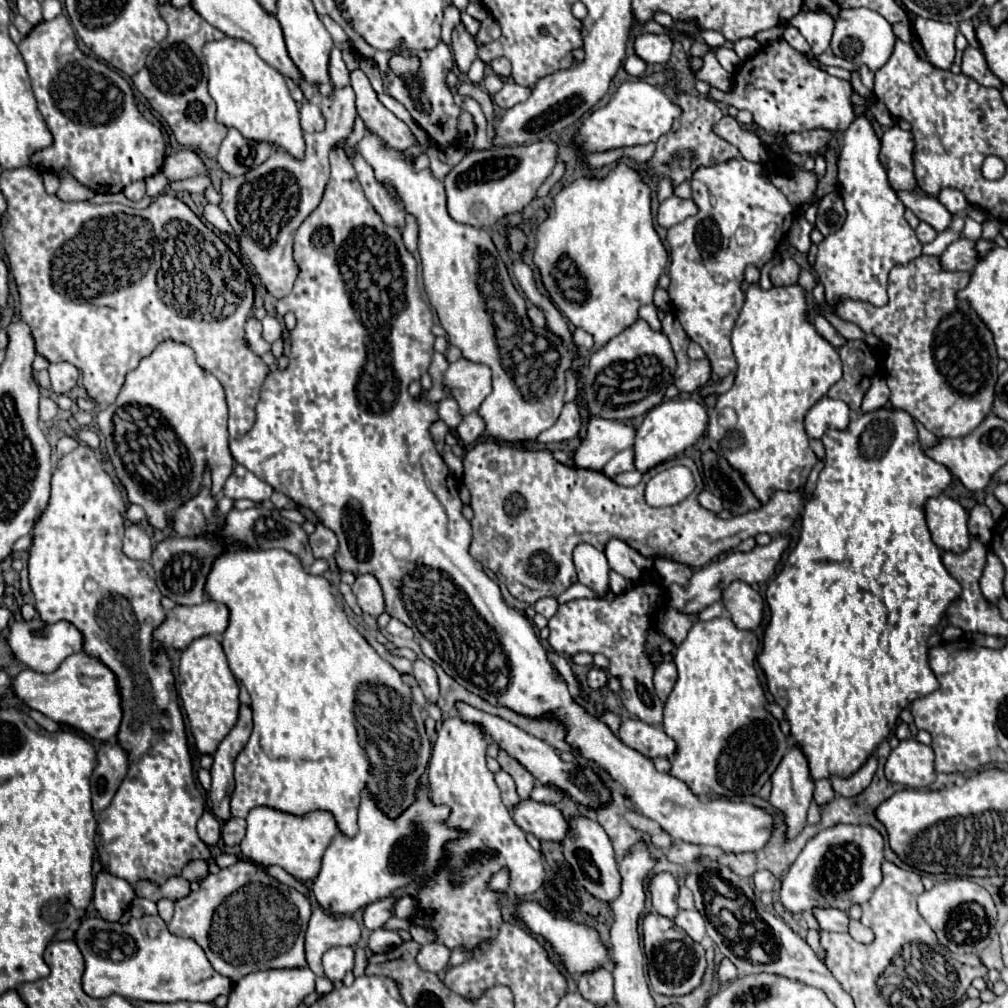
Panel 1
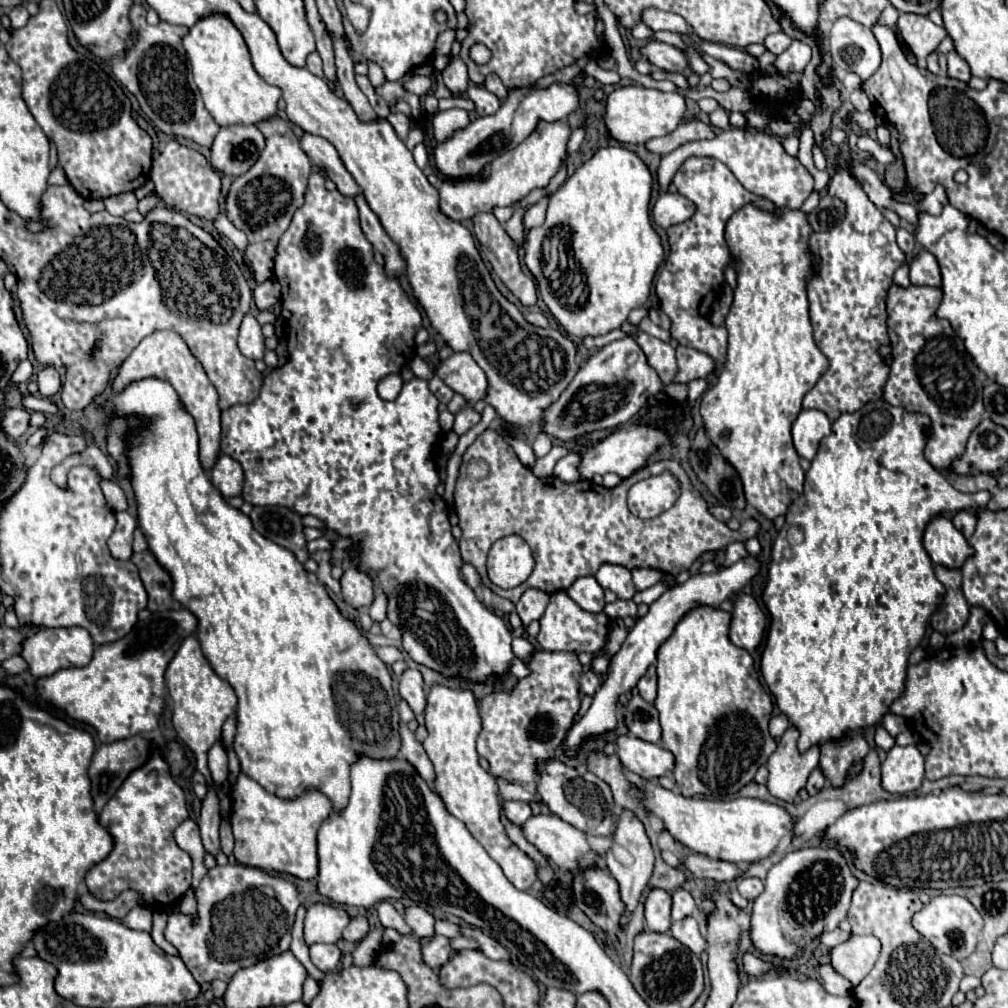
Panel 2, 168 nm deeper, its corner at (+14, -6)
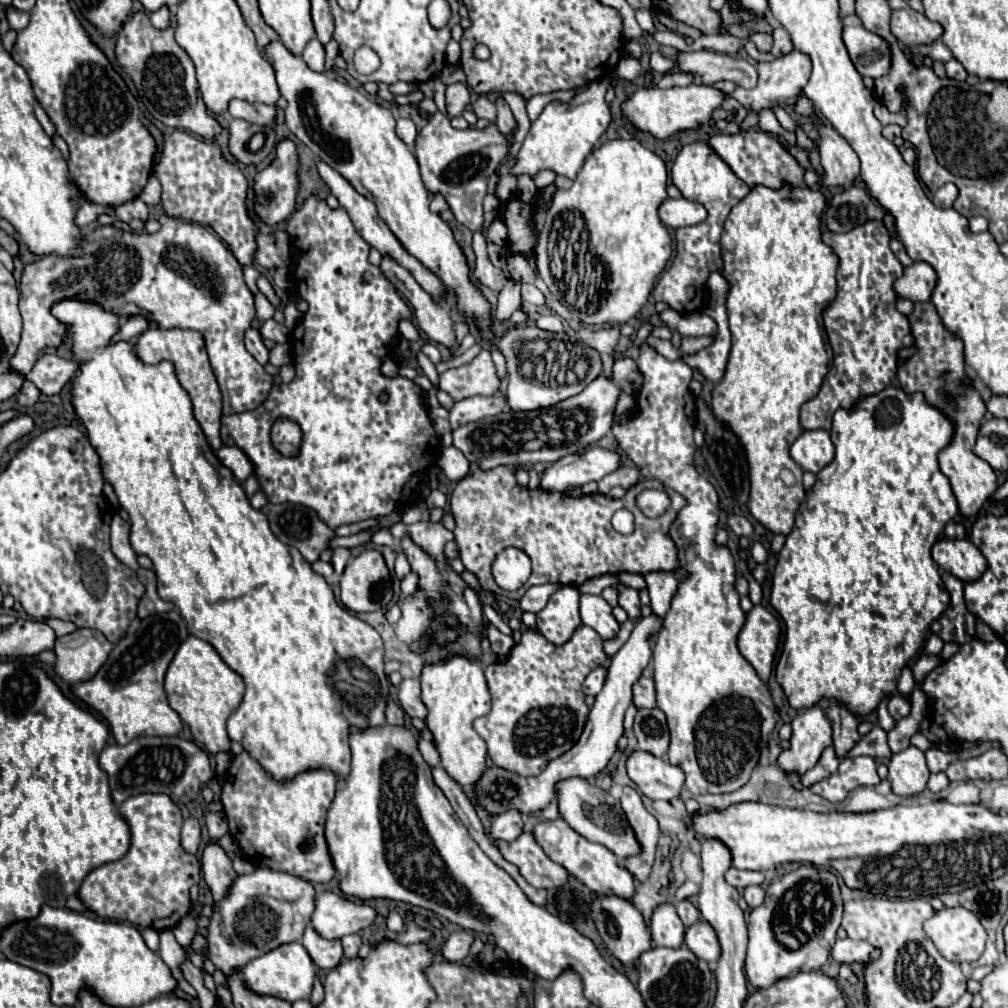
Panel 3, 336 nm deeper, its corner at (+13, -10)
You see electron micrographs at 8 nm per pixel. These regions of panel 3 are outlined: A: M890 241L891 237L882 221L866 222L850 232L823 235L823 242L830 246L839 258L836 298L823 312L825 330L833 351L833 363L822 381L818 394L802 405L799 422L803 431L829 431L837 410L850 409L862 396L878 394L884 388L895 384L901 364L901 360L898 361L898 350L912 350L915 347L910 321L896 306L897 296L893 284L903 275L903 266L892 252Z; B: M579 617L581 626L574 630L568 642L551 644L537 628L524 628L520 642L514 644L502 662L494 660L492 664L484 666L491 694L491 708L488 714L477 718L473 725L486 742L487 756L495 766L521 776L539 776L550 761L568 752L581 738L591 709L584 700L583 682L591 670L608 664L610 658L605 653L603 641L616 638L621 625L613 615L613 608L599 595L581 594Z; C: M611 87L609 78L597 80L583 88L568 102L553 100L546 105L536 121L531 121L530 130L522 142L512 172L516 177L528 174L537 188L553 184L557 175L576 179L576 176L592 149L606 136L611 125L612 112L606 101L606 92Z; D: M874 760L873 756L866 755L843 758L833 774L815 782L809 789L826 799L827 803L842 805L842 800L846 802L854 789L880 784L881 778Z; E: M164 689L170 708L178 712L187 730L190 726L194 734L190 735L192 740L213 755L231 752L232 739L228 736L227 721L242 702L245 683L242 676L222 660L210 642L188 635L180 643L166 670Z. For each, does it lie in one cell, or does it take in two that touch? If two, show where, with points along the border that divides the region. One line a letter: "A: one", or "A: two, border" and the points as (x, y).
A: one
B: two, border (581, 624), (583, 623), (591, 627), (602, 641)
C: two, border (556, 175), (551, 169), (544, 168), (530, 176)
D: one
E: one

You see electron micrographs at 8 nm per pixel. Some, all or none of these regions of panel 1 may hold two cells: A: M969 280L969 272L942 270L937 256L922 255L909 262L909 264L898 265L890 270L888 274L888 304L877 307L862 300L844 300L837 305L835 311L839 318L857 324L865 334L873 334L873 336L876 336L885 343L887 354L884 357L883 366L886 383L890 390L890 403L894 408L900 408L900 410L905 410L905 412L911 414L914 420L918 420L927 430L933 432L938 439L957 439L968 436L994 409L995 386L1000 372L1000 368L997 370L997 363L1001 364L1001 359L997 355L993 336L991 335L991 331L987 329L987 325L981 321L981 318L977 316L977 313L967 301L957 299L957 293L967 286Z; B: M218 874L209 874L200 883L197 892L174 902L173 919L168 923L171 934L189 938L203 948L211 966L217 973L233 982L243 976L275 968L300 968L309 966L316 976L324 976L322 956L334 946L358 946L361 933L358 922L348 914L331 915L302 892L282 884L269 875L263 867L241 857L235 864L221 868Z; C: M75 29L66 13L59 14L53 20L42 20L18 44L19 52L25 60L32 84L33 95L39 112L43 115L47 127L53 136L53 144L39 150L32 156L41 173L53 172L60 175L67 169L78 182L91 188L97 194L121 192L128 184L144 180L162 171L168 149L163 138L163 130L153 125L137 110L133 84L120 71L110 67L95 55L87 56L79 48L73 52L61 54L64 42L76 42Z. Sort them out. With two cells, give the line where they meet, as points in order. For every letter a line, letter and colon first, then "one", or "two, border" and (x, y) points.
A: one
B: two, border (313, 905), (303, 938), (306, 964)
C: one

